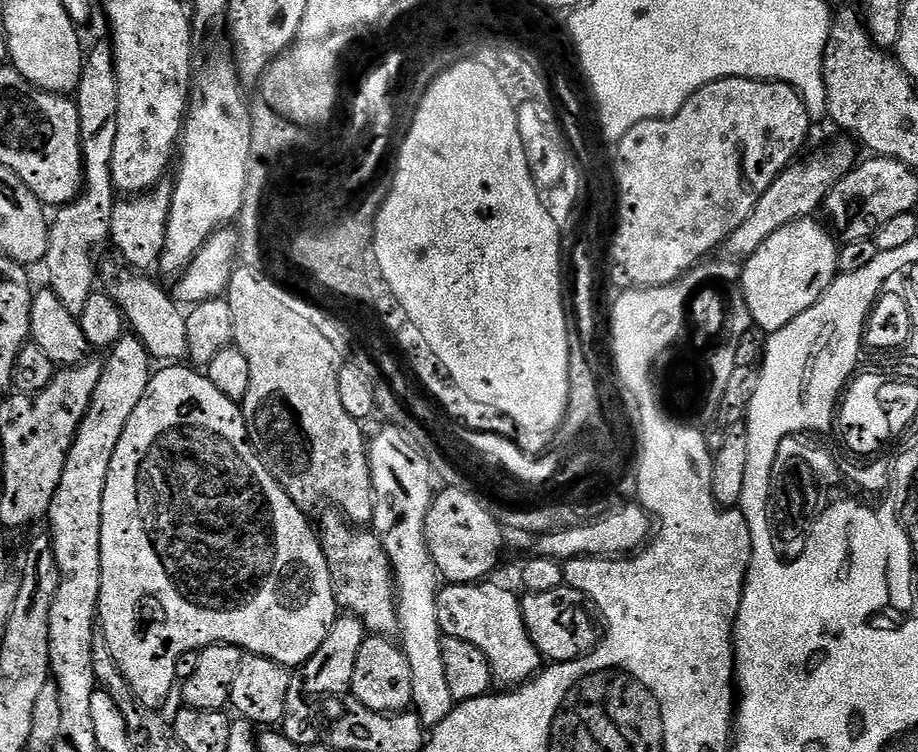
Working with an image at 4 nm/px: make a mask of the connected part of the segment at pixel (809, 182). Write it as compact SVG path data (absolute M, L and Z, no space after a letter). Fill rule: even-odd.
M851 139L848 140L834 141L828 152L821 154L820 160L801 159L785 168L780 177L758 198L754 210L750 210L750 218L746 218L746 222L742 222L742 226L738 226L738 230L734 230L734 234L730 234L724 241L723 251L728 251L732 256L740 256L739 258L753 256L758 246L762 246L762 242L766 242L770 234L782 230L782 226L795 220L815 217L816 211L821 211L828 191L840 181L840 177L852 171L857 163L857 145Z

